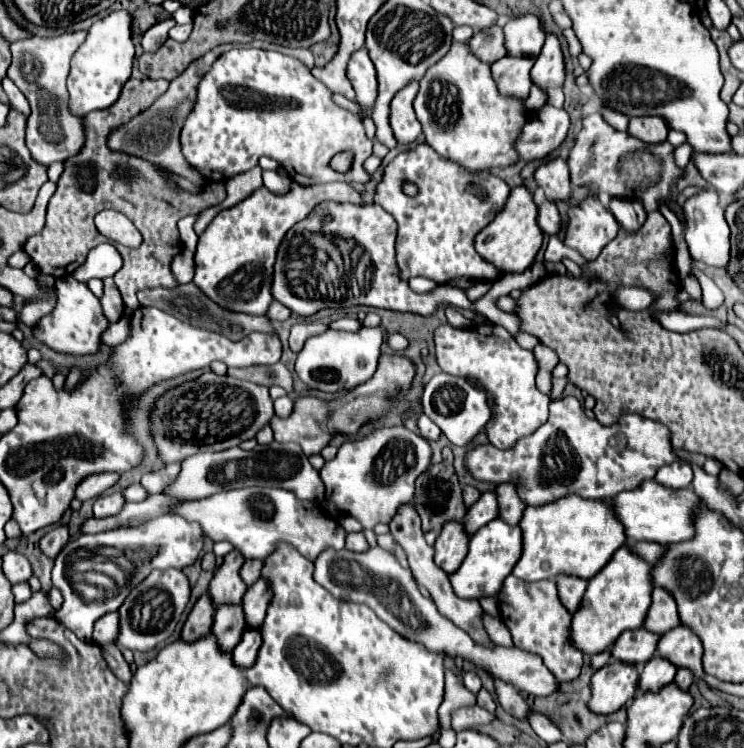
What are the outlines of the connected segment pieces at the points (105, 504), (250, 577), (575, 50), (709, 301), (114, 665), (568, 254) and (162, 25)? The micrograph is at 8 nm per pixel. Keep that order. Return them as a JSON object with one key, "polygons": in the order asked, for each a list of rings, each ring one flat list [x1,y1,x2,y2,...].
{"polygons":[[[121,492,115,494,107,494,107,496,99,496,93,504,93,514,97,518,107,518,107,516,115,516,121,512,125,500,121,496]],[[251,558,243,564,241,568,241,578,245,580,247,586,251,586,259,576,261,576,261,570,263,570,263,560,257,560,257,558]],[[567,28,567,30,563,30,563,34,565,34,567,42,569,42,569,50,571,50,571,56,573,56,573,58,577,58,577,56,581,54,581,42,579,42,579,38,575,36,573,28]],[[694,263,692,264,692,273,701,286,703,304,709,309,719,308,724,302,724,296,721,290]],[[115,643,102,646,103,657,112,672,125,683,129,683,132,678,130,665,124,659,120,649]],[[550,236,544,254,544,259,550,262,561,262,564,258,574,260,576,264,583,267,586,260,577,251,567,247,559,237]],[[167,18,163,22,157,22,155,26,151,26,143,38,141,38,141,46,145,52,157,52,161,48,161,44,169,38,169,30,175,26,175,20,173,18]]]}

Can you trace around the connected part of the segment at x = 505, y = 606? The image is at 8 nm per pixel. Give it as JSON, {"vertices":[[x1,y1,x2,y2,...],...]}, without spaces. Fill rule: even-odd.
{"vertices":[[509,574,503,582,503,590,499,590,497,594,497,600,499,600,499,614,503,616,507,628,511,630,517,648,531,654,539,654,545,666,553,672,553,676,561,684,579,676,583,666,583,654,569,642,571,614,561,604,554,581,546,579,527,583]]}

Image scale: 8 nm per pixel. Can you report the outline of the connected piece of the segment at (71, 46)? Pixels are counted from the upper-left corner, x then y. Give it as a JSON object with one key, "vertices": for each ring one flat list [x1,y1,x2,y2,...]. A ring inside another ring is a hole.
{"vertices":[[67,32,53,38,29,38,13,42,11,48,11,66,9,66,9,78,15,82,15,86,25,94,25,98,31,104,31,116,29,116,29,132,43,132,43,126,57,126,57,110,69,110,69,92,67,92,67,74,69,74,69,62,75,50,83,44,87,32]]}

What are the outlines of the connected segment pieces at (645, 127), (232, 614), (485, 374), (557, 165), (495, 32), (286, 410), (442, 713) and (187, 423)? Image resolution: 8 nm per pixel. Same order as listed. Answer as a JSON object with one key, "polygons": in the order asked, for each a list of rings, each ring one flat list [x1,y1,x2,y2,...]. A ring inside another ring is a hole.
{"polygons":[[[645,116,645,118,631,118,629,122,629,132,645,142,657,144,663,142,667,138,669,126,665,126,665,118,657,118,657,116]],[[223,604,215,612,215,622,211,632,217,636,217,642,223,650,233,650,241,640,245,630,245,612,241,604]],[[487,322,473,326,471,330,455,330,453,326,443,324,435,330,435,348,437,364,443,372,467,378,471,384,473,380,479,380,485,384,485,390,495,396,493,418,487,424,487,436,493,446,507,450,519,438,533,434,533,430,547,422,551,398,541,394,535,386,535,376,539,370,535,354,521,348,503,326]],[[553,158,551,162,539,166,535,172,535,180,543,188,549,202,567,202,571,198,569,168,561,158]],[[491,26,489,30,477,30,469,40,469,46,479,60,489,64,493,64,497,58,503,58,507,54,501,26]],[[283,396,279,400,275,400,275,416,289,416,293,412,293,400,289,396]],[[455,670,445,672,445,698,439,708,439,720,443,724,443,730,451,726,451,714,465,706,475,706,475,694,469,692,463,684,463,678]],[[205,372,195,382,187,382,159,398,151,424,161,460,183,462,199,452,221,452,231,446,239,446,243,440,255,438,255,434,269,424,271,418,273,400,269,396,269,388]]]}

